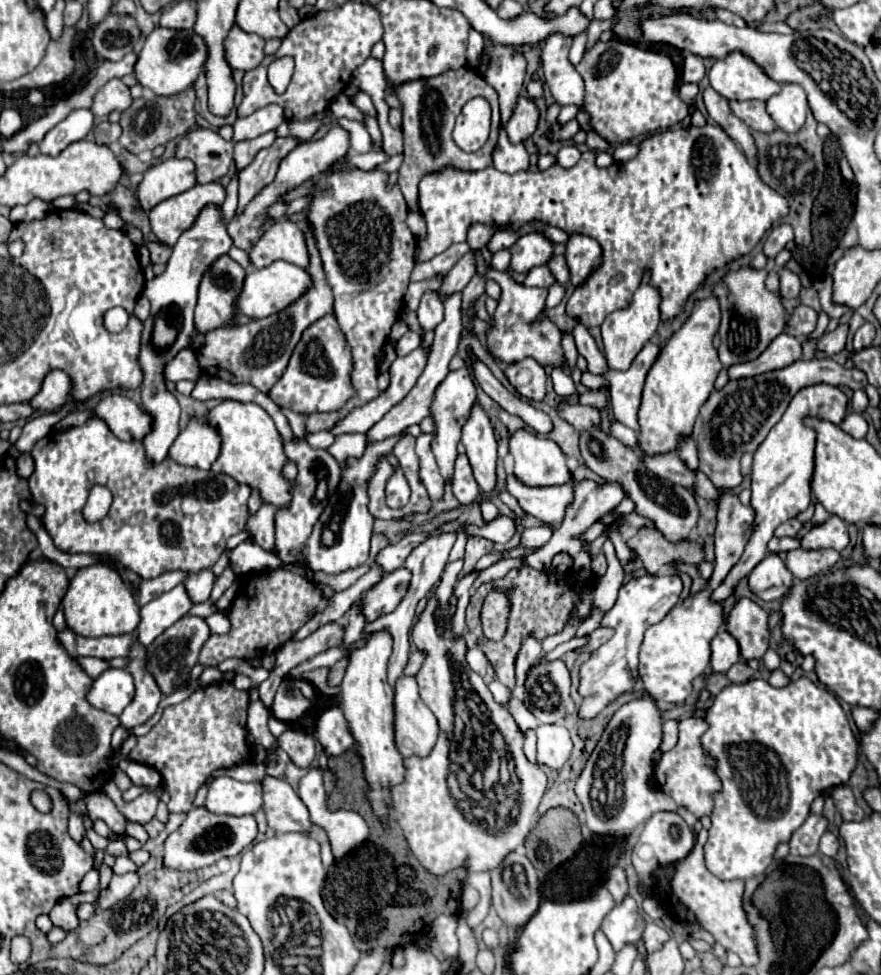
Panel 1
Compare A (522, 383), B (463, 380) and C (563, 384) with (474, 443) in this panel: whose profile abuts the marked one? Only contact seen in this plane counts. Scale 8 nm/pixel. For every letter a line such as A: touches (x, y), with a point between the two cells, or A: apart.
A: apart
B: touches (465, 419)
C: apart

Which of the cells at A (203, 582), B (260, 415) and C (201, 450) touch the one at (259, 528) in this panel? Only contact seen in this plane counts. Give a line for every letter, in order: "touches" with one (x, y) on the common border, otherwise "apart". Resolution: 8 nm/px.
A: apart
B: touches (271, 504)
C: apart

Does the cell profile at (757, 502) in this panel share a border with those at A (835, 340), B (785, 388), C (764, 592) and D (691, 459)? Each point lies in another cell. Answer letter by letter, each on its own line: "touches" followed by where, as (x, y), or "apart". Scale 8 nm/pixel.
A: apart
B: touches (789, 403)
C: touches (757, 564)
D: apart

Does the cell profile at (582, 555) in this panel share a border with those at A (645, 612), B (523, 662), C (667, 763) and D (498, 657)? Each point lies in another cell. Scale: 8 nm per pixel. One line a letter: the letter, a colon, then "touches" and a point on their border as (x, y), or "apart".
A: apart
B: apart
C: apart
D: touches (537, 569)

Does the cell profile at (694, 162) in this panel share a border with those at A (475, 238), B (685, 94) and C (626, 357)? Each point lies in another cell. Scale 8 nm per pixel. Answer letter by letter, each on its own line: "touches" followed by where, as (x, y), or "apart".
A: touches (486, 223)
B: apart
C: touches (621, 308)

